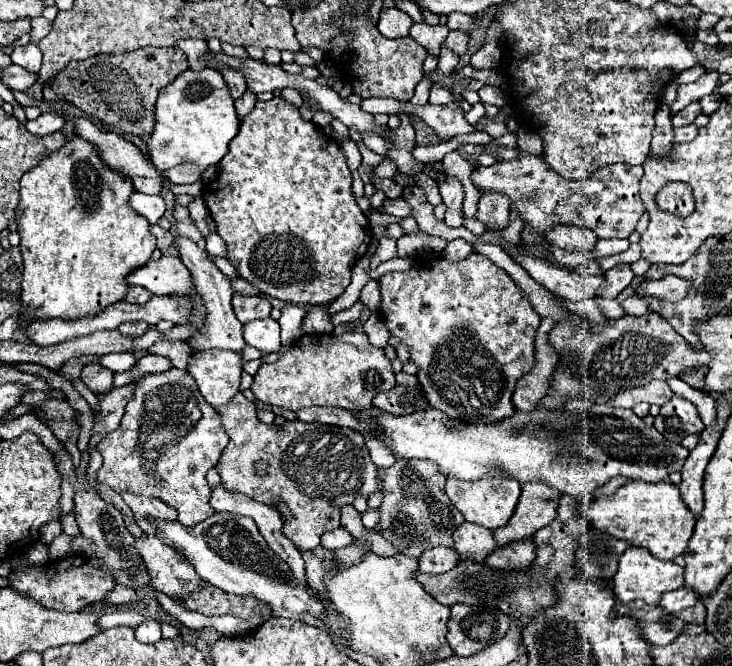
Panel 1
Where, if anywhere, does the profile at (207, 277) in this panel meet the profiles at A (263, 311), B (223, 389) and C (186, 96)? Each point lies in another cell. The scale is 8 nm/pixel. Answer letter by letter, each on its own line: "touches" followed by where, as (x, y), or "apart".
A: touches (234, 312)
B: touches (218, 348)
C: apart

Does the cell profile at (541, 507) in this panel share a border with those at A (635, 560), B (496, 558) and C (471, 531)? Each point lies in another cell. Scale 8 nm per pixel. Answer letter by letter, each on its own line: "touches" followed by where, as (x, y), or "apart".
A: apart
B: touches (512, 542)
C: touches (494, 539)

